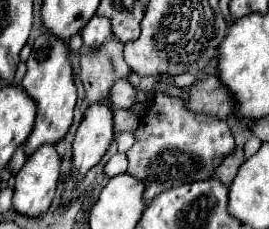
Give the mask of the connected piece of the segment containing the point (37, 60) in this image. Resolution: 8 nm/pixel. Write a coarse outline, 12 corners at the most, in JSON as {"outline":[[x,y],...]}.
{"outline":[[31,45],[23,89],[37,101],[27,155],[57,143],[73,121],[77,87],[67,45]]}

